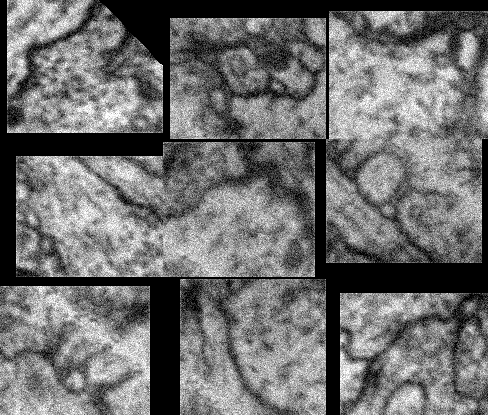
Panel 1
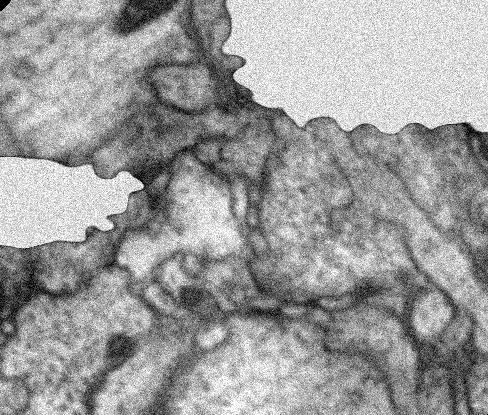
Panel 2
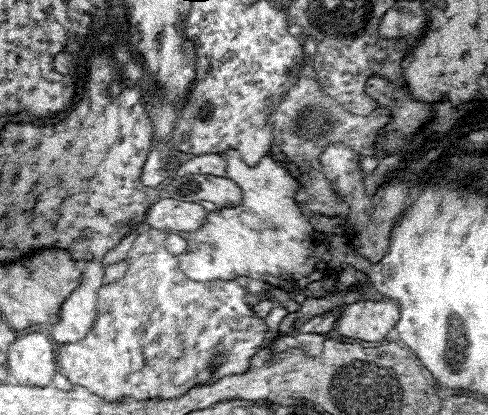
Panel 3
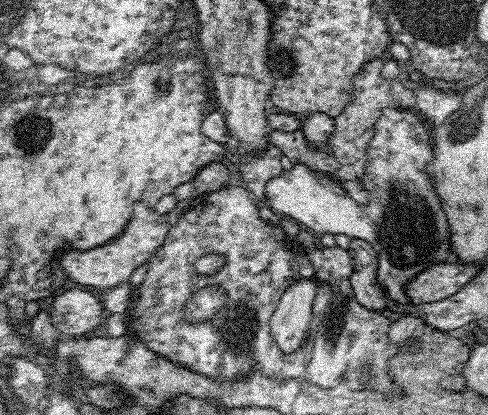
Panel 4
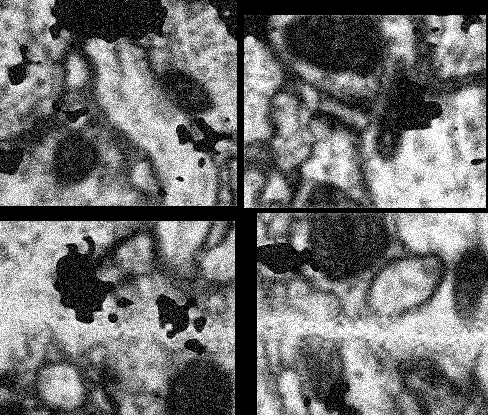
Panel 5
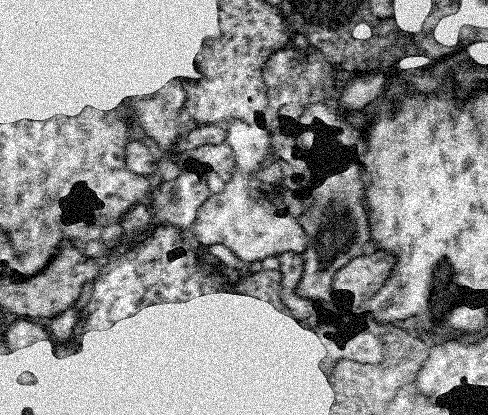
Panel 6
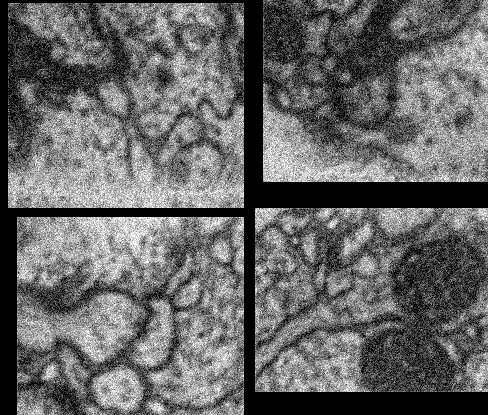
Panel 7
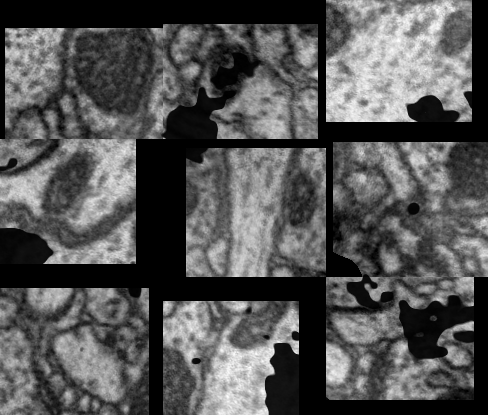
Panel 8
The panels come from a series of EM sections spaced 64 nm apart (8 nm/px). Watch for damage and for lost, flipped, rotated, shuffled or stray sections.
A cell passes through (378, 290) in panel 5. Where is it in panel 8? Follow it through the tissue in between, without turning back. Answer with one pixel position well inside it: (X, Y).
(12, 151)

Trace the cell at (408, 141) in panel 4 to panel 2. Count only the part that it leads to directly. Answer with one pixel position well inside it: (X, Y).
(152, 137)

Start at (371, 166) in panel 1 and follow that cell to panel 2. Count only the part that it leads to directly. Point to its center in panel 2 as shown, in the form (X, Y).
(433, 312)

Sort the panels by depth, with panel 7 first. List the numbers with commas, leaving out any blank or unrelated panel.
7, 3, 1, 2, 6, 4, 8, 5

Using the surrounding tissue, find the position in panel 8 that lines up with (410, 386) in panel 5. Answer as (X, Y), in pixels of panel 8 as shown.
(303, 124)

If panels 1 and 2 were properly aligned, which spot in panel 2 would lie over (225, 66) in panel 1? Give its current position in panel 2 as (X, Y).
(251, 295)

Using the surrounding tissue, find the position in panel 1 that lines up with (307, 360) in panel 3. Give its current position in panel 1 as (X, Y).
(46, 394)

